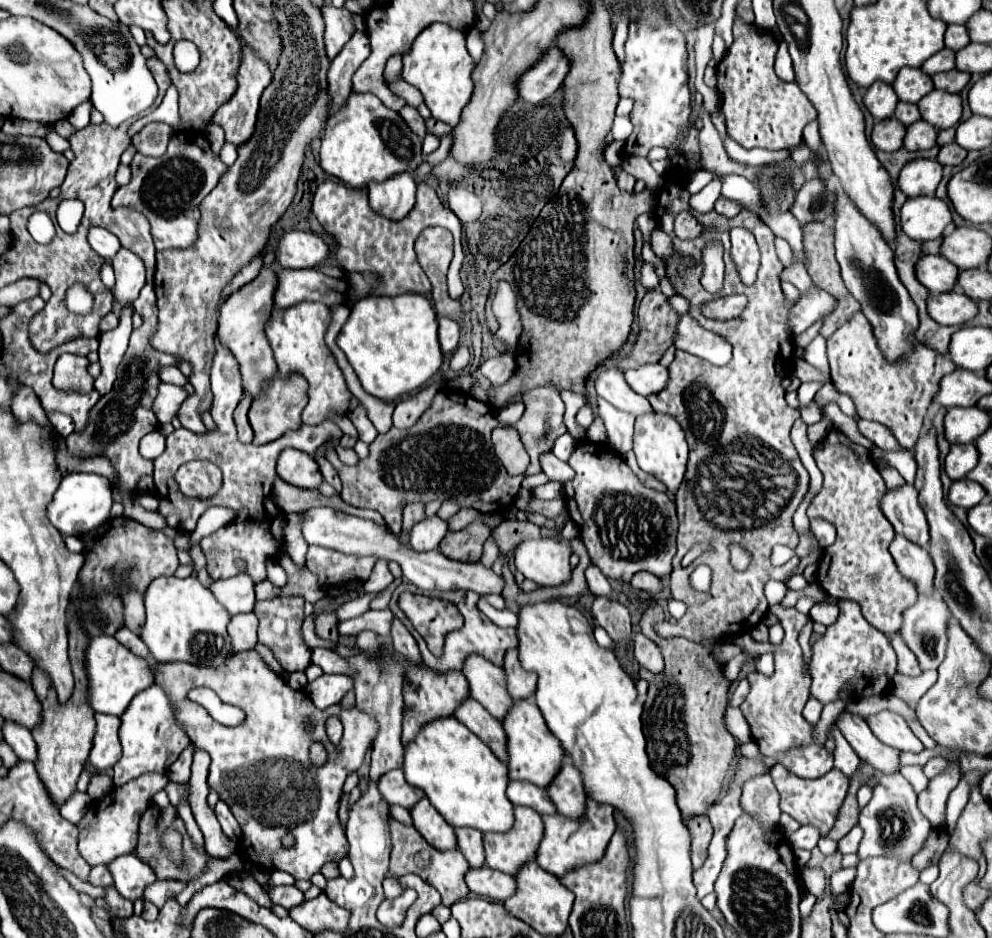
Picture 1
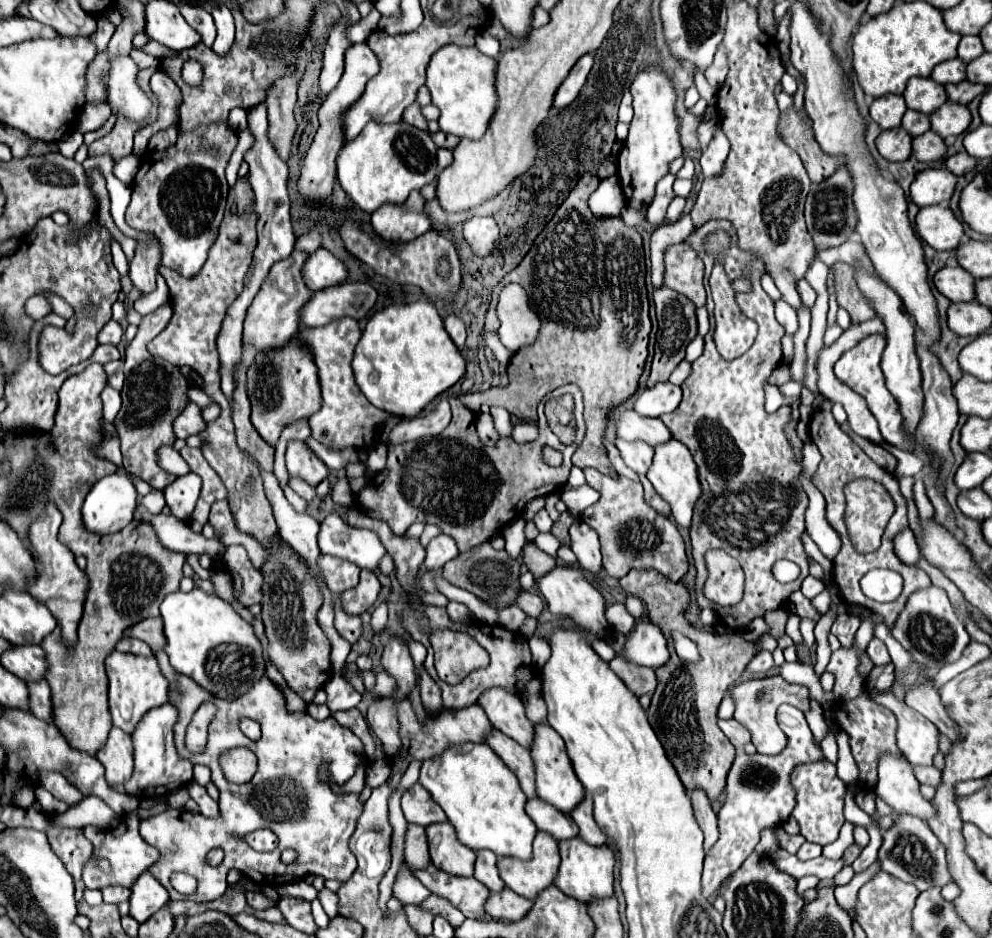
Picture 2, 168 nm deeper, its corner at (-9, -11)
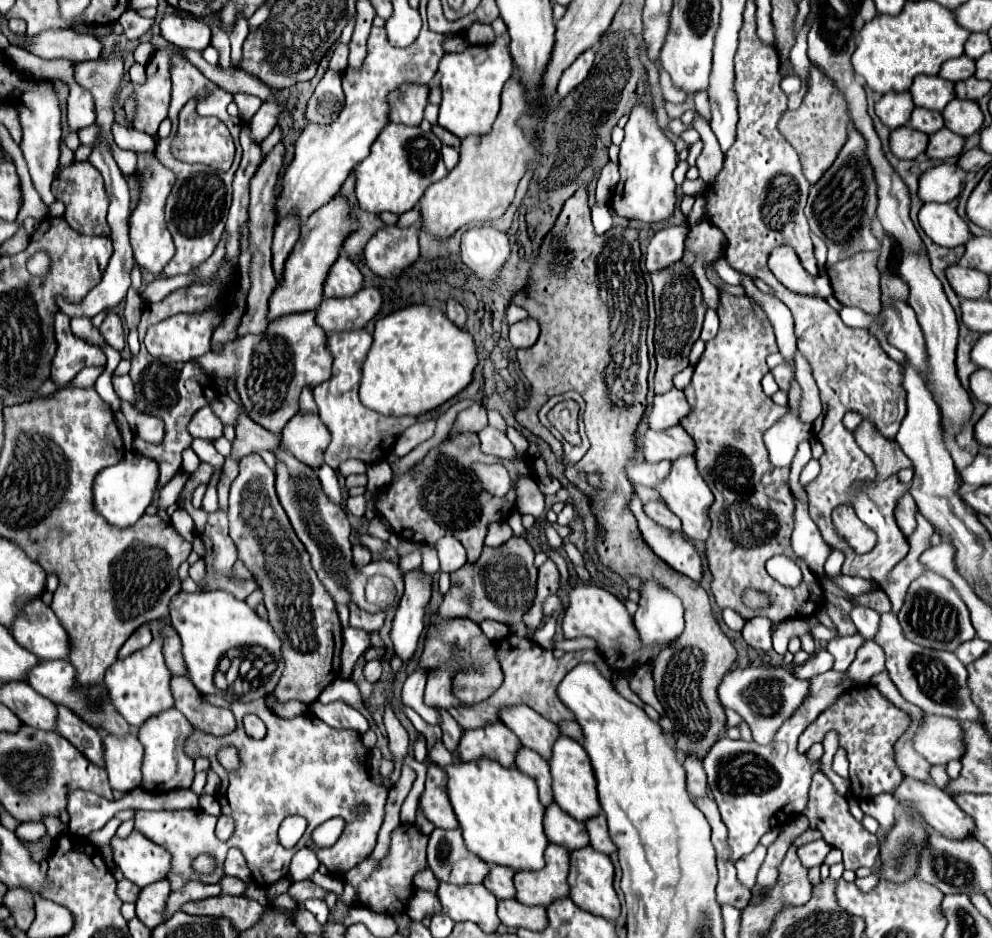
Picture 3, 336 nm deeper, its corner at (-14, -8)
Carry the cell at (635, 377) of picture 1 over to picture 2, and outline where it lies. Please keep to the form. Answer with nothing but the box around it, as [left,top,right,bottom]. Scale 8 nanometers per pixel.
[635,381,681,417]

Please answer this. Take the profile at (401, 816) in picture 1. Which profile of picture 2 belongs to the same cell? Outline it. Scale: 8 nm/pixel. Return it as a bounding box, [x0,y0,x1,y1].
[405,823,429,869]

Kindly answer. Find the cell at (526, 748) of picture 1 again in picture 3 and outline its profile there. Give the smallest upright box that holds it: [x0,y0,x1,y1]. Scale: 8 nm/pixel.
[548,736,602,822]

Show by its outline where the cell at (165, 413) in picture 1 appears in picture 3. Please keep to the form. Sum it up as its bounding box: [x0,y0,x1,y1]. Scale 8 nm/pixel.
[188,406,224,440]

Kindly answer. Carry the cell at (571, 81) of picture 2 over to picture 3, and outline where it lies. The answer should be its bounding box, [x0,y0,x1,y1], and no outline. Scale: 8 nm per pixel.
[556,50,594,98]

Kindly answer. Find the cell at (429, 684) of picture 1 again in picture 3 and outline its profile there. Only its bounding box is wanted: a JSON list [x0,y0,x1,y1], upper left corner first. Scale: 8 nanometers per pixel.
[458,724,520,768]

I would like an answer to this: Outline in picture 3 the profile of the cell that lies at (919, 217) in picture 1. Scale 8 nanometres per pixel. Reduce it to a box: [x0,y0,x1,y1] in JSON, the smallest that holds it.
[918,204,970,248]

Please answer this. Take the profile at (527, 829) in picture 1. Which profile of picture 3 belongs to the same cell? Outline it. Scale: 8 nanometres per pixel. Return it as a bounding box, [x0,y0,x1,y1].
[516,844,570,908]

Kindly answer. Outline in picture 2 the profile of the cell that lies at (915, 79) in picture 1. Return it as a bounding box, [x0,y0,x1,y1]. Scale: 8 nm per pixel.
[903,77,947,113]

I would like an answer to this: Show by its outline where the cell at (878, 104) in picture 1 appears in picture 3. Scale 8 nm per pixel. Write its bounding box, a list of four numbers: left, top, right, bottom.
[876,92,914,130]

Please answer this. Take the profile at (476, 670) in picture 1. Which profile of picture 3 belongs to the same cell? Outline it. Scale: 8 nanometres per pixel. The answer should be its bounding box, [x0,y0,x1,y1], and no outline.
[500,706,560,760]

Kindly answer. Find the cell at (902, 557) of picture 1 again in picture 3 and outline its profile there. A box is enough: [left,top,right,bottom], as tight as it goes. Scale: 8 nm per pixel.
[896,492,916,536]

